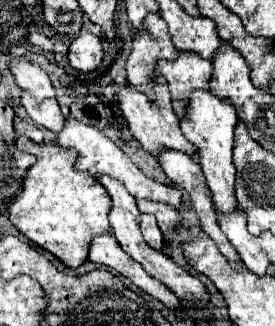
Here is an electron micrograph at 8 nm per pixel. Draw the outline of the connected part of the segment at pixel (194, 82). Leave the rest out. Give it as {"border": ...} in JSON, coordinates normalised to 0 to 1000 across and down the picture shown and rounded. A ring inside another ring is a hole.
{"border":[[[658,160],[629,190],[585,184],[571,196],[571,221],[615,258],[615,282],[629,294],[629,337],[651,362],[673,362],[673,331],[709,276],[753,282],[767,276],[760,270],[760,245],[775,227],[767,190],[695,160]]]}

